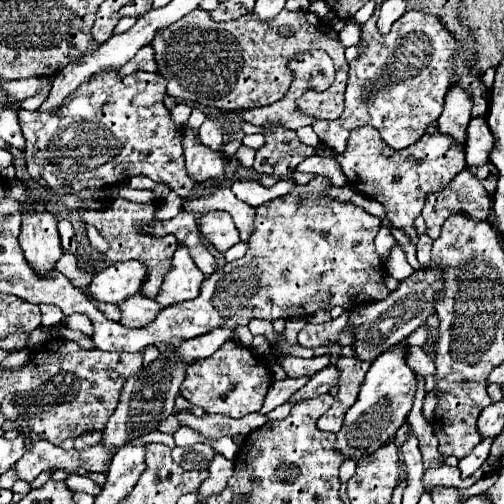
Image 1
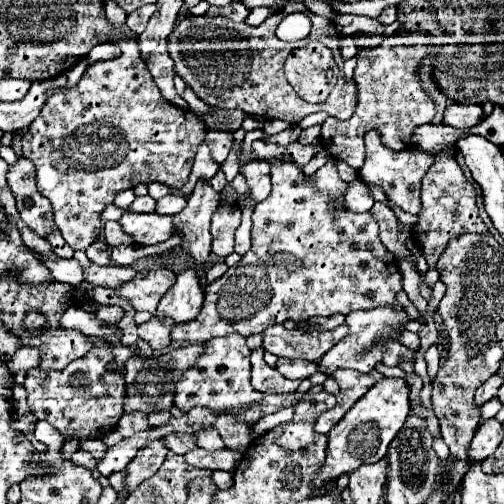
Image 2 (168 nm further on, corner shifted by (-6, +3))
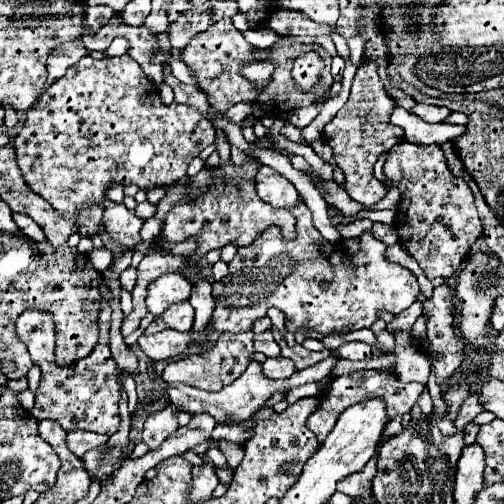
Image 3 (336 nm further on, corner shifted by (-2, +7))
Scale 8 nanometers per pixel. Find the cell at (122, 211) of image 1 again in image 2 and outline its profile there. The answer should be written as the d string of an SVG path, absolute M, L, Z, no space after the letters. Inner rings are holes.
M106 221L104 223L104 239L110 247L120 247L120 245L136 245L132 241L132 237L128 237L124 233L124 229L120 229L118 221Z

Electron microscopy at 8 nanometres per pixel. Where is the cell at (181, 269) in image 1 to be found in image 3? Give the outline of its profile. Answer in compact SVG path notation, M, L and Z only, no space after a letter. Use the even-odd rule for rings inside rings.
M188 301L170 305L162 315L158 315L154 319L152 325L148 325L148 329L144 331L146 335L164 331L164 329L176 329L176 331L190 331L194 323L194 309Z

